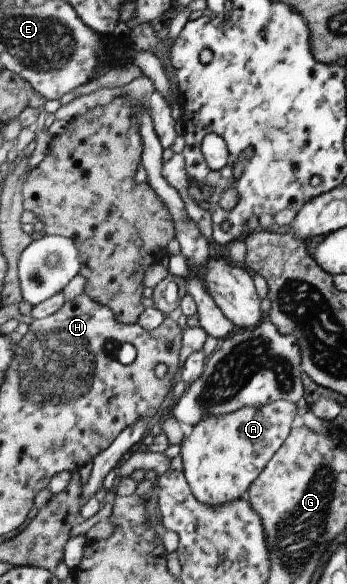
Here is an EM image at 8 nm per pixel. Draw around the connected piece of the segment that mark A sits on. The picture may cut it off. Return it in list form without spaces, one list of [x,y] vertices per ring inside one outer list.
[[[273,401],[262,405],[244,406],[222,415],[203,417],[191,428],[189,436],[180,441],[178,457],[182,460],[183,474],[186,475],[194,497],[204,505],[222,505],[245,497],[248,486],[255,480],[261,469],[268,464],[273,453],[283,444],[293,423],[297,422],[301,408],[291,401]]]

